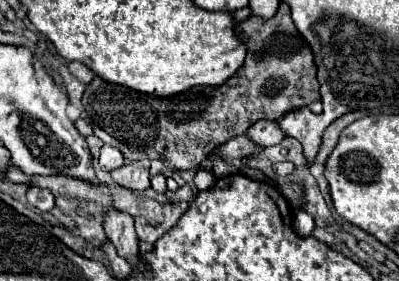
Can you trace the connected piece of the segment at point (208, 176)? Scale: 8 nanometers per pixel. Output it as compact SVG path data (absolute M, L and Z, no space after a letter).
M199 169L197 175L195 175L195 179L193 179L193 183L195 183L195 187L199 191L209 189L213 185L213 181L215 181L215 175L213 175L213 171L207 171L207 169Z

